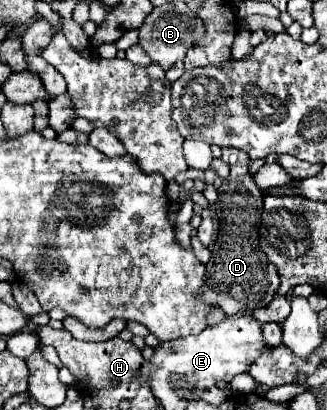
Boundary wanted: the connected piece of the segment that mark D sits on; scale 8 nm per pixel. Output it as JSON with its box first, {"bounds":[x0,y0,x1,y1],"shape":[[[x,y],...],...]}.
{"bounds":[201,147,279,315],"shape":[[[225,147],[221,159],[231,167],[231,173],[225,181],[227,189],[219,189],[219,199],[215,203],[219,215],[219,237],[211,251],[211,261],[207,263],[205,289],[201,299],[205,303],[221,307],[227,315],[235,313],[253,313],[257,307],[267,307],[273,301],[273,295],[279,287],[279,275],[275,265],[271,265],[265,253],[259,247],[257,227],[261,221],[263,191],[249,179],[249,155],[245,151]]]}

